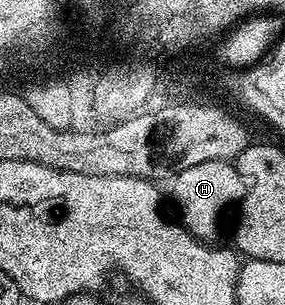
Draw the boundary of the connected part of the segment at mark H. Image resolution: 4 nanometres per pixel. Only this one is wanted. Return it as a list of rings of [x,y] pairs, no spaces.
[[[203,160],[201,164],[191,164],[182,170],[176,171],[173,178],[173,202],[177,205],[176,217],[180,225],[191,237],[197,238],[206,244],[216,243],[216,238],[221,234],[221,225],[229,214],[229,209],[234,209],[245,197],[247,183],[241,177],[236,165],[232,161]]]

